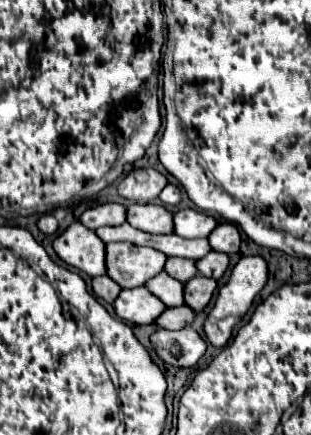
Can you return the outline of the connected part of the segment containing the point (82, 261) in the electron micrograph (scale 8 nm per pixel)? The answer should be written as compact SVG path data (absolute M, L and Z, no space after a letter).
M81 222L71 224L63 234L59 234L53 248L65 264L87 272L91 278L107 274L105 244L95 232L89 232L87 226L81 226Z

